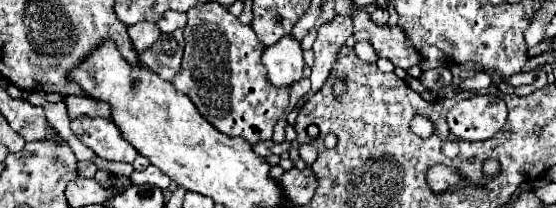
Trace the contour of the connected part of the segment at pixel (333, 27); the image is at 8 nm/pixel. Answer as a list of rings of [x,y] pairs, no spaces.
[[[335,16],[331,22],[327,22],[319,28],[317,40],[313,44],[315,64],[313,64],[313,72],[311,72],[311,90],[307,92],[307,96],[303,96],[303,100],[309,100],[323,86],[323,82],[331,74],[331,68],[337,60],[341,46],[345,44],[345,40],[349,36],[353,36],[353,24],[349,18]]]

